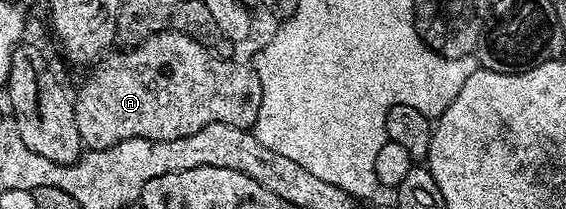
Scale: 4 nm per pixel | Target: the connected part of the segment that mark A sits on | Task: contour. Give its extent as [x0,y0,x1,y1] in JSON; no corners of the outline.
[73,32,262,150]

